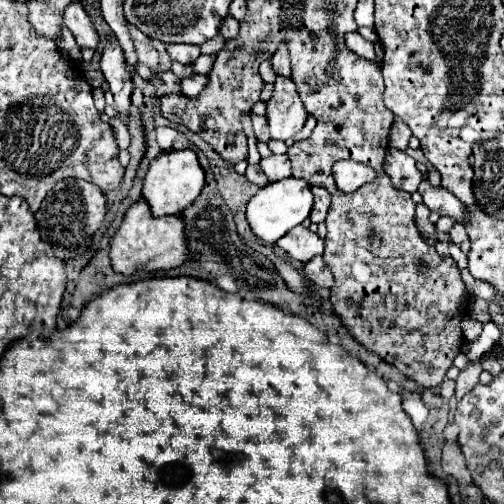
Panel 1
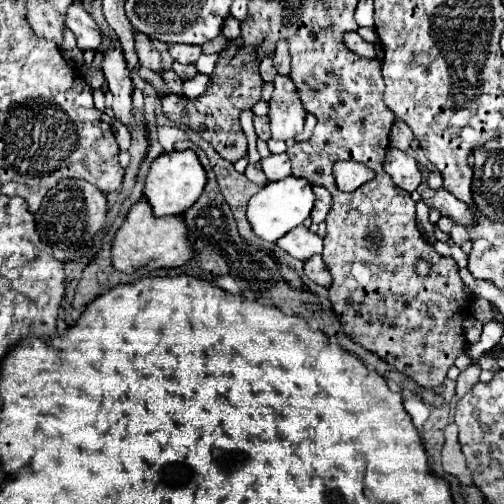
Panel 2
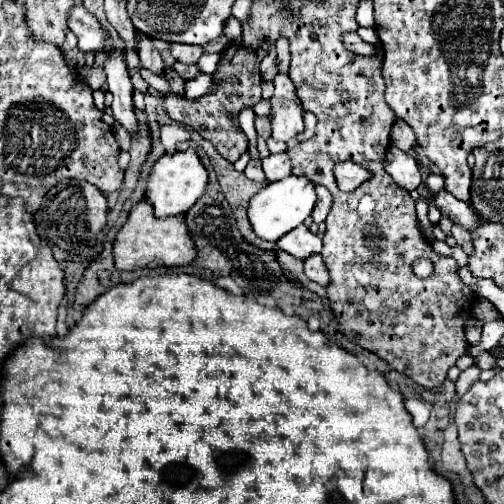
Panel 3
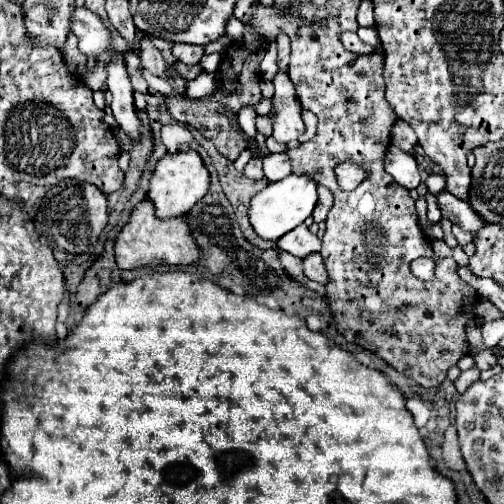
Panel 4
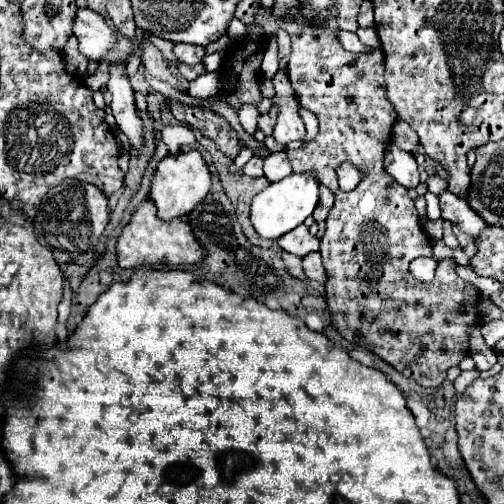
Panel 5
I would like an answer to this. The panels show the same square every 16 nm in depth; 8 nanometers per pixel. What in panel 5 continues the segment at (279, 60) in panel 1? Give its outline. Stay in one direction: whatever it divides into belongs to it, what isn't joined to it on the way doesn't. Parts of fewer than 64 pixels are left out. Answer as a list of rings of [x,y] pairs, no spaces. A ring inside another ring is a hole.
[[[280,30],[280,32],[278,32],[278,36],[276,36],[276,40],[278,40],[280,70],[282,70],[282,72],[286,72],[286,66],[288,66],[288,56],[290,56],[290,36],[288,36],[284,30]]]

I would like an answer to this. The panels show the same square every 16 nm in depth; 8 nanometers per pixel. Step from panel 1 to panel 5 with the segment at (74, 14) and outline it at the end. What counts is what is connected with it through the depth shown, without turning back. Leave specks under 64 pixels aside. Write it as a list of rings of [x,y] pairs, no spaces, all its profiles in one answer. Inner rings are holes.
[[[88,8],[76,10],[76,20],[72,26],[74,36],[78,38],[78,48],[86,58],[98,62],[104,52],[114,48],[116,32],[104,22],[104,18]]]

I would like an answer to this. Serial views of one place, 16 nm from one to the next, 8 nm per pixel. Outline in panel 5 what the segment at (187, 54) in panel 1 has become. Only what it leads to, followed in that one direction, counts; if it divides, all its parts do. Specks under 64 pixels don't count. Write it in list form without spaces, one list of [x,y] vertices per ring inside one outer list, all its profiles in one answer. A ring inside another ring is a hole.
[[[174,44],[174,56],[184,62],[184,64],[200,64],[204,56],[204,46],[194,46],[194,44]]]

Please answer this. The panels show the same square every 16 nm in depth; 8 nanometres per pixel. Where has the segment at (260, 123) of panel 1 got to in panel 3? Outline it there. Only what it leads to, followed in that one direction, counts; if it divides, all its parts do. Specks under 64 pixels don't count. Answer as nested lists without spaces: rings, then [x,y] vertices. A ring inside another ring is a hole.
[[[256,116],[254,118],[254,126],[256,126],[258,136],[262,136],[264,140],[270,138],[270,118],[268,116]]]

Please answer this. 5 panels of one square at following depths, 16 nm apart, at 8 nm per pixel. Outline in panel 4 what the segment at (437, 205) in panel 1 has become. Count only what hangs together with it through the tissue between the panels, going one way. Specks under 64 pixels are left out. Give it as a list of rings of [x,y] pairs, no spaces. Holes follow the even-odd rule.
[[[442,190],[440,194],[436,194],[436,200],[438,200],[438,208],[442,212],[442,218],[448,218],[452,220],[454,224],[458,224],[460,228],[464,228],[466,232],[474,234],[480,230],[480,226],[484,224],[480,220],[480,216],[468,206],[468,202],[452,196],[450,192]]]

